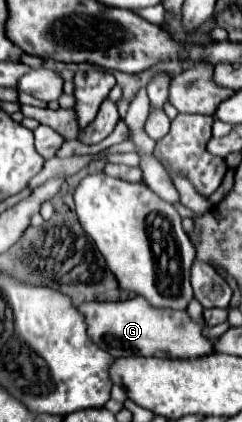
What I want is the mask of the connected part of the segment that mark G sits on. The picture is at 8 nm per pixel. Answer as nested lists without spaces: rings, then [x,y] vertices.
[[[134,297],[128,301],[118,301],[118,303],[82,303],[80,313],[86,317],[88,325],[88,335],[94,339],[94,343],[108,351],[112,357],[160,357],[160,359],[196,359],[196,357],[206,357],[214,353],[214,343],[206,333],[206,327],[202,323],[196,323],[188,311],[170,311],[170,309],[158,309],[150,307],[146,299]]]

